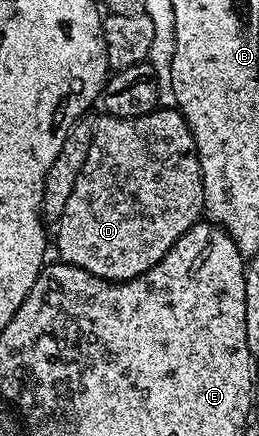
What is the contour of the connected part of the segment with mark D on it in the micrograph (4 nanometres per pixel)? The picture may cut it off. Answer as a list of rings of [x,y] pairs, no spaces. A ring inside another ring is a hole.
[[[159,107],[136,118],[99,116],[99,120],[93,121],[88,159],[80,170],[80,178],[76,178],[76,186],[72,186],[64,214],[56,222],[57,259],[101,280],[121,282],[152,270],[174,243],[203,219],[204,182],[192,130],[177,108]]]

